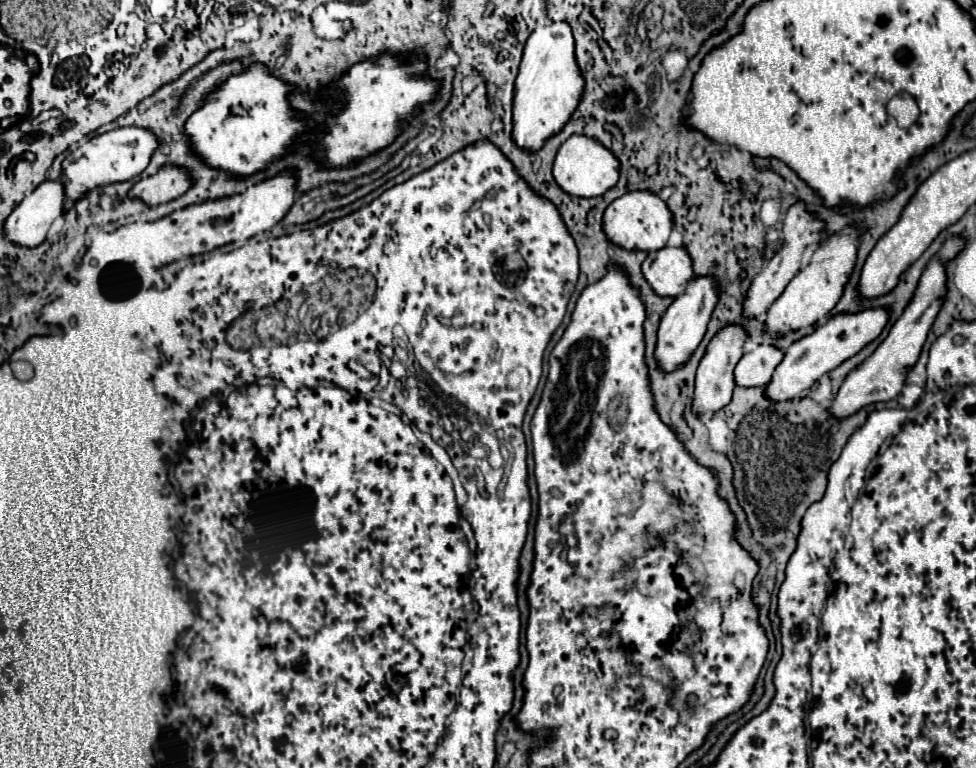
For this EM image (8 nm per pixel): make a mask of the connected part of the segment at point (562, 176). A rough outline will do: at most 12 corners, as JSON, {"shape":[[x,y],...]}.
{"shape":[[586,135],[558,149],[552,175],[568,195],[598,197],[620,161]]}

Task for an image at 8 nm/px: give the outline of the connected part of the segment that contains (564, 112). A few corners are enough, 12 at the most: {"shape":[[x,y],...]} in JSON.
{"shape":[[568,23],[532,31],[512,139],[538,151],[584,93]]}

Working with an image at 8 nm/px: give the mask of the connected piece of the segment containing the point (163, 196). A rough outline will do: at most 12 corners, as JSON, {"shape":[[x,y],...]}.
{"shape":[[162,167],[134,183],[128,197],[154,207],[180,197],[190,179]]}

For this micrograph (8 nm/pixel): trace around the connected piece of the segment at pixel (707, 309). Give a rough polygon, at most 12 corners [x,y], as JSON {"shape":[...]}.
{"shape":[[690,279],[660,321],[654,359],[682,369],[704,337],[716,283]]}

